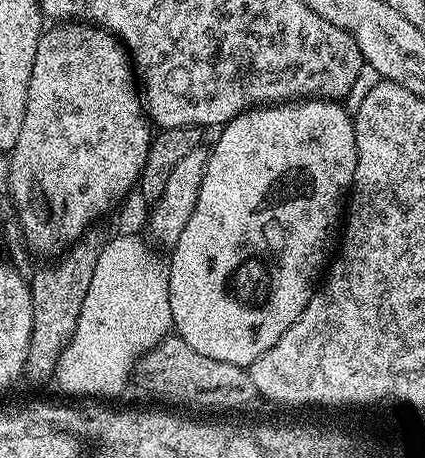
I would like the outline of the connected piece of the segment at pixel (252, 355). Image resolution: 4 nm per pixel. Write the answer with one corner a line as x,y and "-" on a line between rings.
313,98
252,107
225,123
217,135
214,151
212,147
206,156
204,181
200,185
200,197
196,197
196,209
192,209
192,217
188,220
188,225
184,225
184,233
180,233
180,241
173,243
171,251
174,252
168,255
168,293
172,305
173,330
177,338
188,341
188,345
192,345
196,353
204,353
204,357
213,357
215,361
228,361
237,367
249,368
260,356
268,353
268,349
272,349
272,345
276,345
276,341
280,341
284,333
288,333
288,329
300,317
300,313
304,313
315,293
316,284
328,263
326,246
333,235
335,238
340,216
344,211
344,200
354,183
356,133
351,112
341,102

